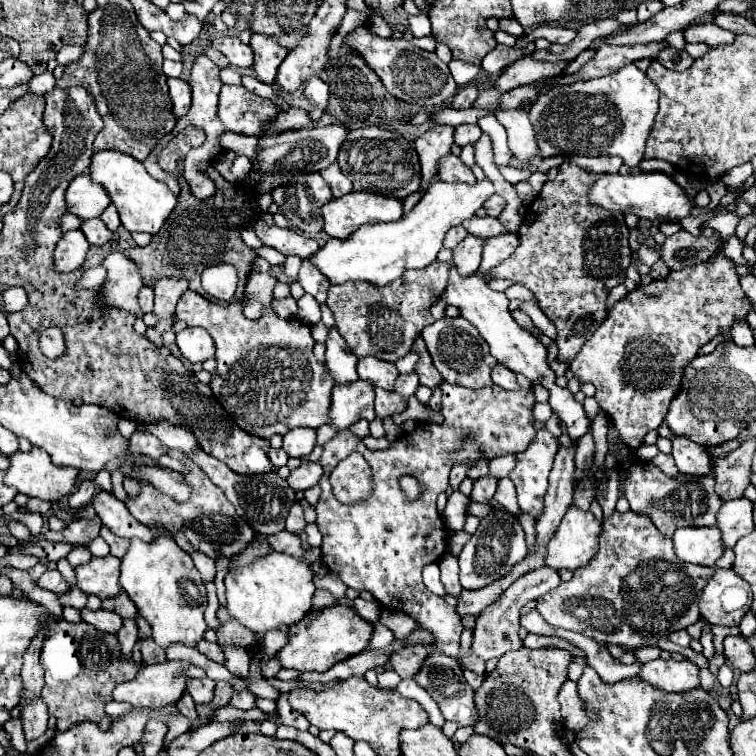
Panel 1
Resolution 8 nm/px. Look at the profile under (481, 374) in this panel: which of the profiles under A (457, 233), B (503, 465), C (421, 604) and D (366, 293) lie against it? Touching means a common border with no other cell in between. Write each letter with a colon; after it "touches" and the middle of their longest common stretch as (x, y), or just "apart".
A: apart
B: apart
C: touches (466, 386)
D: touches (426, 326)

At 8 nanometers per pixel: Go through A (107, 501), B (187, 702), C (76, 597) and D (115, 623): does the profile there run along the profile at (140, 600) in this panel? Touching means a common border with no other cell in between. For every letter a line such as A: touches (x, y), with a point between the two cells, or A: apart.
A: touches (142, 539)
B: apart
C: apart
D: apart

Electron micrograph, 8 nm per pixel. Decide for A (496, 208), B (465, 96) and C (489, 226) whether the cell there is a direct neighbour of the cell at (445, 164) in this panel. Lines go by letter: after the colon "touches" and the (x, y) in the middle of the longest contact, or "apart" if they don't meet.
A: apart
B: apart
C: apart

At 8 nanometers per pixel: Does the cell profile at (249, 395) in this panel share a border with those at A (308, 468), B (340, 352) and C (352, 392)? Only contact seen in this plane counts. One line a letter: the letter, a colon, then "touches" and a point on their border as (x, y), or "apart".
A: apart
B: touches (328, 375)
C: touches (329, 404)

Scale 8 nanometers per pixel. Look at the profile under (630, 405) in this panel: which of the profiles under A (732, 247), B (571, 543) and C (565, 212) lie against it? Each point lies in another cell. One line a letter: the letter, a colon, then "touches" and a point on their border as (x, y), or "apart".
A: touches (729, 257)
B: apart
C: touches (589, 337)

